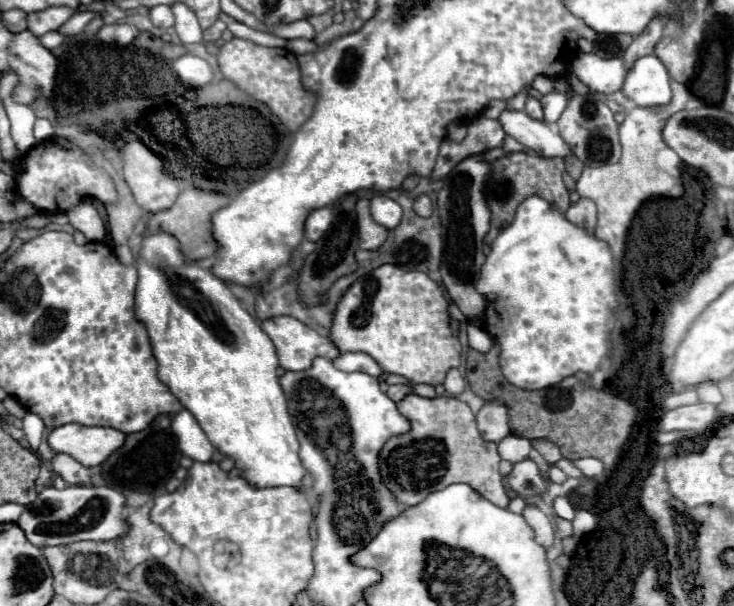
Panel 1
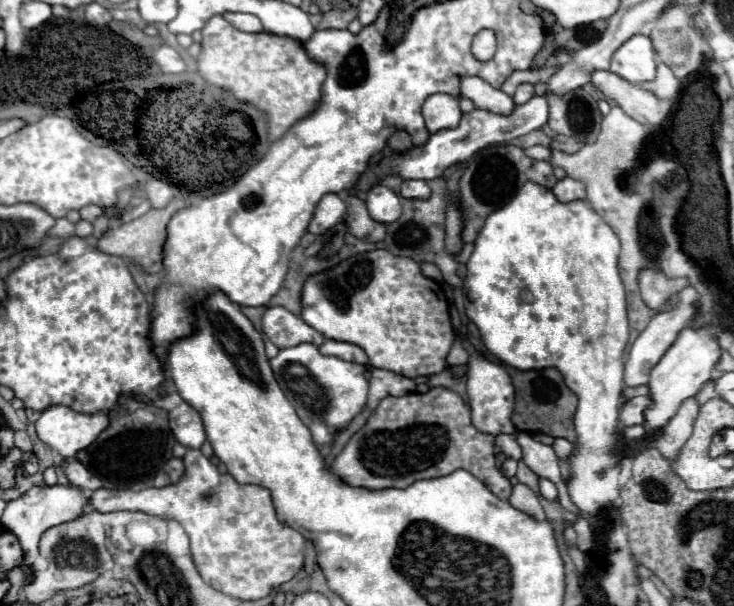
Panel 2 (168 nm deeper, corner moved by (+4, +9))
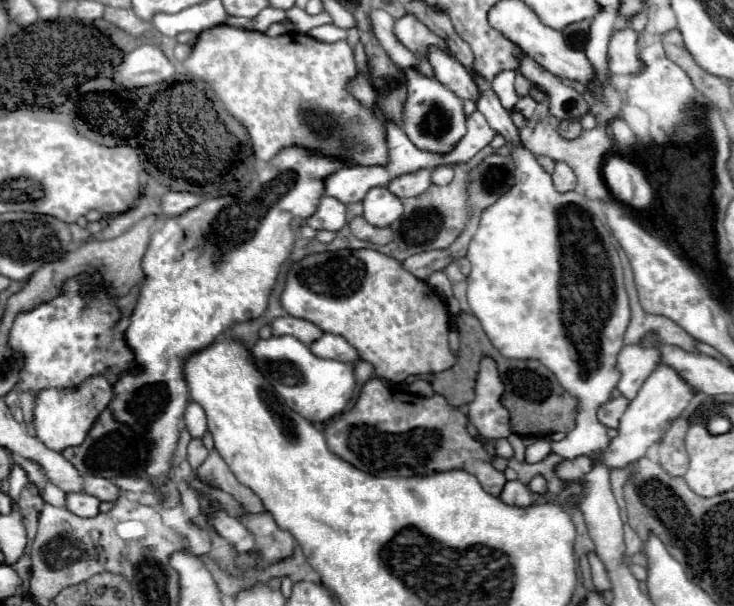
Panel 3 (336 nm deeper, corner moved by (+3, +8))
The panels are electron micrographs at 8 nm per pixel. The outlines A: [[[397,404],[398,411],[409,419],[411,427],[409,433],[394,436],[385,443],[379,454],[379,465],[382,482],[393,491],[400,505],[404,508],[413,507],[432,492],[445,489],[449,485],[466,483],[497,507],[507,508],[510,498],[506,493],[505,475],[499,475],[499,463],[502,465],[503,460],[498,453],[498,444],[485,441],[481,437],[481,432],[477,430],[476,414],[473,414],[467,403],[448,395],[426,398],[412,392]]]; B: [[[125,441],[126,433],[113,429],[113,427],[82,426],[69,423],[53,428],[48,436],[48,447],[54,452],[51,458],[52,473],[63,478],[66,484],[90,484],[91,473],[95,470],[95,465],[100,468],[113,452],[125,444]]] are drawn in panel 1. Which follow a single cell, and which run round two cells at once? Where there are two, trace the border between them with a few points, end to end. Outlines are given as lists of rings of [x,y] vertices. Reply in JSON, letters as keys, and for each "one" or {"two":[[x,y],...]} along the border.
{"A":"one","B":{"two":[[54,453],[64,452],[70,454],[82,464],[92,469]]}}

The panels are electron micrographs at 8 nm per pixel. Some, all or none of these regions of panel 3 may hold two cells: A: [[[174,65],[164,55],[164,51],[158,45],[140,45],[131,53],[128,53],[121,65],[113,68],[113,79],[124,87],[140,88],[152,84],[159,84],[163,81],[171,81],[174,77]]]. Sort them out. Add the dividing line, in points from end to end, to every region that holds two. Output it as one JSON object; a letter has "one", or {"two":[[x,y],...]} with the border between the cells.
{"A":"one"}

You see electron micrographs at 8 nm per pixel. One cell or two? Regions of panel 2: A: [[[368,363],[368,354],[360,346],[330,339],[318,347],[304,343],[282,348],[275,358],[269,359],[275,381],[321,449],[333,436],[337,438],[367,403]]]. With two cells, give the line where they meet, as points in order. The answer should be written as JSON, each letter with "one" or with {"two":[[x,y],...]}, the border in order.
{"A":{"two":[[318,347],[324,355],[332,355],[367,366]]}}

